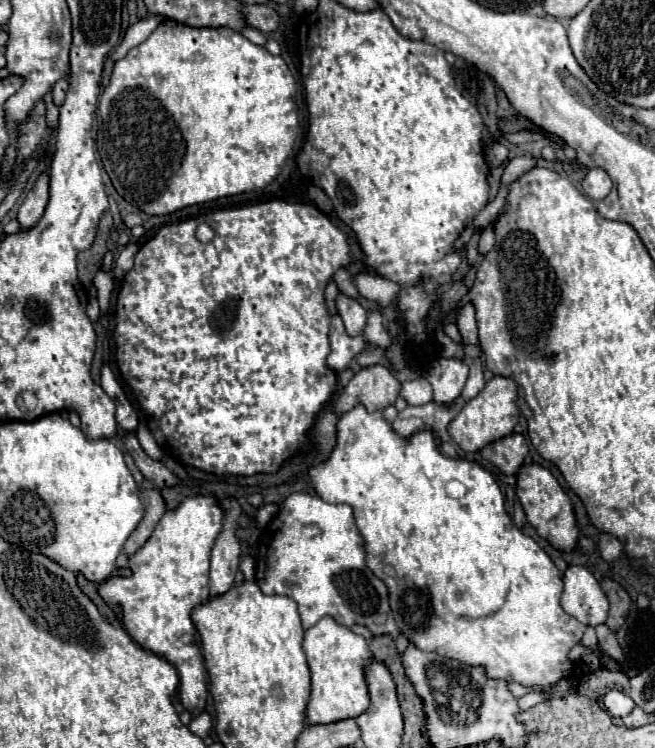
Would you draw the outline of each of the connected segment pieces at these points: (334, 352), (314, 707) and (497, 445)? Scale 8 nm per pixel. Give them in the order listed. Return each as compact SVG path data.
M335 314L331 318L329 340L331 340L331 352L327 356L327 366L331 370L345 370L347 364L351 362L351 358L357 354L357 348L361 348L361 344L355 342L355 338L347 336L339 314Z
M325 616L315 626L305 630L303 650L311 670L311 698L305 710L305 720L309 726L357 718L367 710L369 692L363 668L373 660L373 656L363 636L353 634L347 626L341 626L331 616Z
M511 434L481 448L481 456L493 462L503 474L515 476L527 456L527 442L521 434Z

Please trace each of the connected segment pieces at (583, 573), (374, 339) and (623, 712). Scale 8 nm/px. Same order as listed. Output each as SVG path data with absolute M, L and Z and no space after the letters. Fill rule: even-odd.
M569 566L563 574L561 606L567 614L587 626L599 626L607 620L609 602L595 576L583 566Z
M369 312L367 318L367 328L365 328L365 340L371 344L377 344L381 348L391 346L391 336L385 332L383 324L381 324L381 314L379 312Z
M609 692L607 696L605 696L605 708L607 708L607 712L611 714L611 716L617 716L617 718L623 718L623 716L627 716L627 714L631 714L631 710L635 708L635 702L629 698L629 696L623 696L621 692Z

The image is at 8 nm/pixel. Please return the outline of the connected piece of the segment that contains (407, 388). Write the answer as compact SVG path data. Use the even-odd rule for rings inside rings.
M415 378L411 382L401 384L401 396L407 400L407 404L421 406L433 398L433 388L425 378Z

